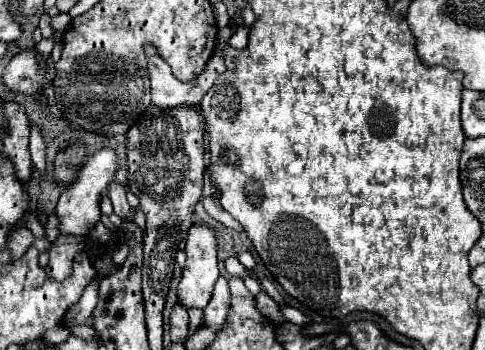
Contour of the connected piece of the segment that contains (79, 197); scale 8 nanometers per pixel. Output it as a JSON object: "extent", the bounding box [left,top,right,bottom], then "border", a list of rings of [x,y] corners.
{"extent":[56,148,118,238],"border":[[[110,148],[98,150],[94,156],[88,158],[76,180],[62,192],[58,204],[56,204],[56,214],[60,216],[60,234],[62,236],[76,236],[84,238],[88,230],[100,220],[100,196],[108,194],[108,182],[114,180],[116,172],[116,160],[118,154]]]}

